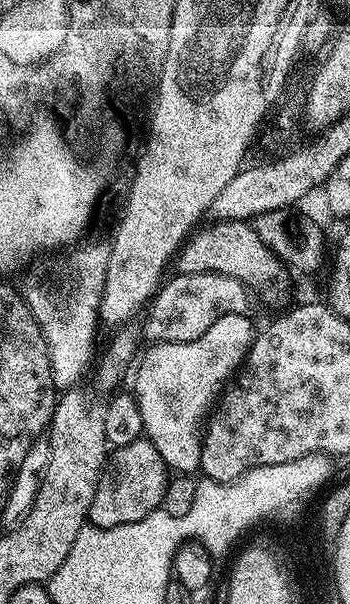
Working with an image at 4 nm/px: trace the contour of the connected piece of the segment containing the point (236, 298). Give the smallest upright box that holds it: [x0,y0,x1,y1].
[145,273,249,343]

